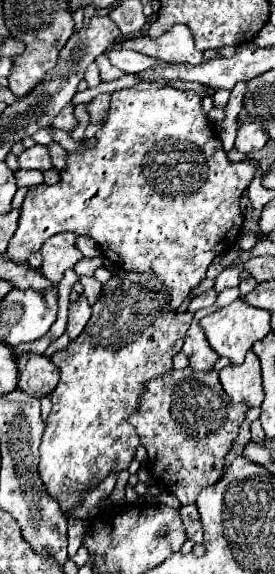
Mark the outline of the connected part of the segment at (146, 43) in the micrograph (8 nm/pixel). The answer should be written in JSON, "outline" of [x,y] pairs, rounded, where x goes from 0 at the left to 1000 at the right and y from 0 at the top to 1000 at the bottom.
{"outline":[[[636,44],[622,54],[607,54],[571,68],[491,64],[491,68],[440,71],[433,78],[411,78],[411,82],[484,85],[607,110],[695,110],[695,113],[738,110],[738,92],[709,85],[702,61],[673,44]]]}

